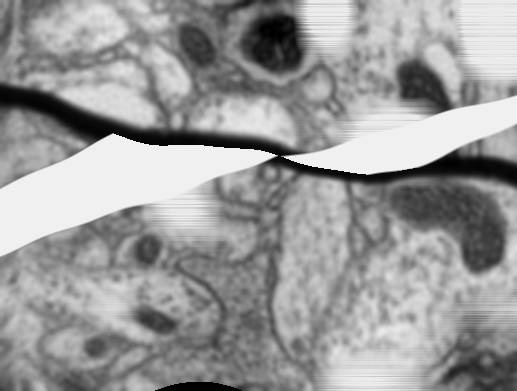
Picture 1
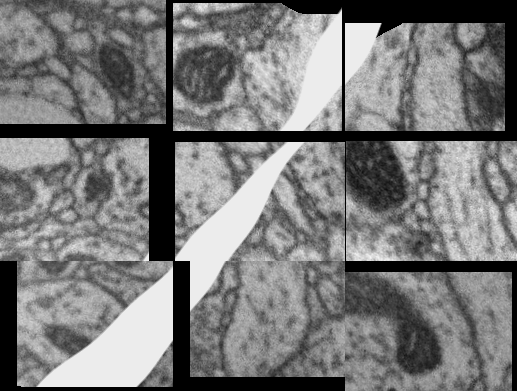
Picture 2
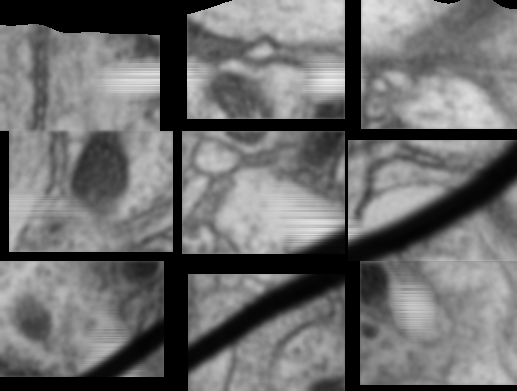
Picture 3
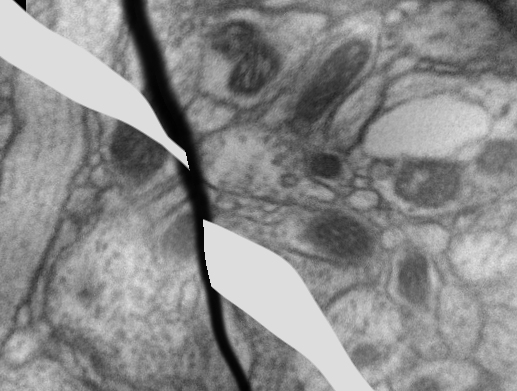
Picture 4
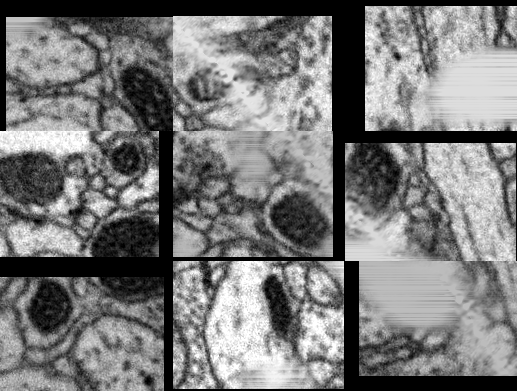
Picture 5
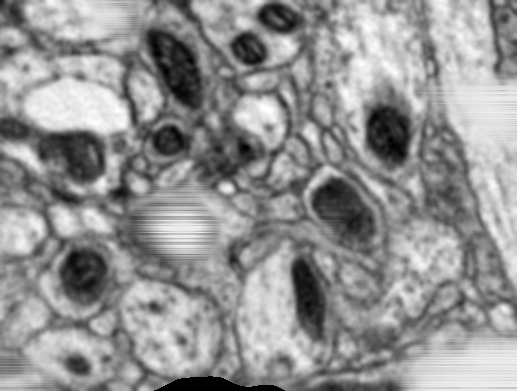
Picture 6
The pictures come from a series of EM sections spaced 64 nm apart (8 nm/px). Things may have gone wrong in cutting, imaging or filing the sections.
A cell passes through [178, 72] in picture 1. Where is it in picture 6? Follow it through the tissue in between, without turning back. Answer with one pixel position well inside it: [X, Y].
[148, 98]

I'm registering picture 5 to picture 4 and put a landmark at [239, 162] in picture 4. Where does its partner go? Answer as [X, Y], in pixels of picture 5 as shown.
[202, 145]

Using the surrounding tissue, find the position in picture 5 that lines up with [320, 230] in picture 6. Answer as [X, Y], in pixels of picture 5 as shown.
[282, 247]

